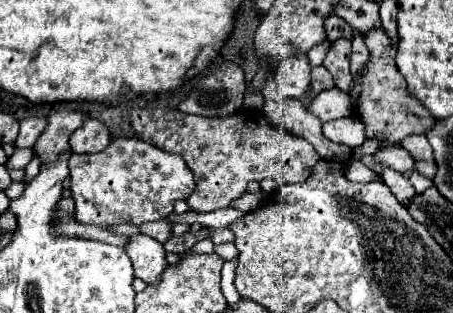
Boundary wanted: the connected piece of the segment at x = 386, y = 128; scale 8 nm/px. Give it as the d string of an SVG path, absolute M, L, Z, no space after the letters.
M383 27L369 29L363 35L363 41L371 57L363 65L363 71L355 75L355 83L361 87L355 109L361 123L365 125L365 137L379 139L381 141L379 149L385 149L385 145L401 145L401 139L405 139L407 135L427 133L435 125L435 119L431 117L431 113L425 111L425 107L419 101L409 97L407 91L403 89L405 83L395 65L397 47L393 45L393 41L389 41L389 35L385 33L385 29Z

